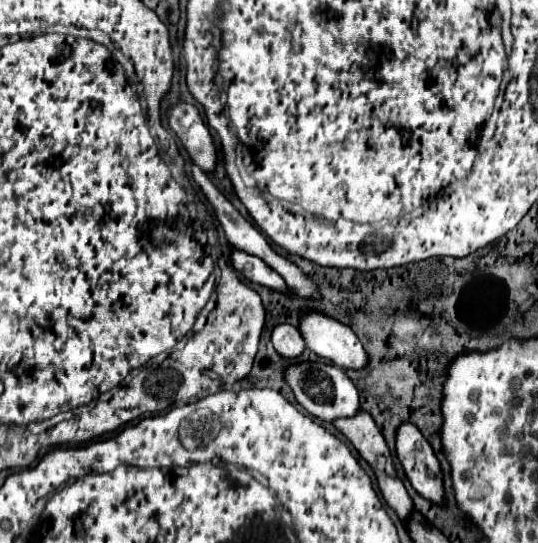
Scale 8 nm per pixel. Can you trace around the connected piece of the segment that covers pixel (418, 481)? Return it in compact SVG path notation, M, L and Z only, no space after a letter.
M399 425L395 435L395 451L413 489L429 501L443 503L443 477L439 461L415 425Z

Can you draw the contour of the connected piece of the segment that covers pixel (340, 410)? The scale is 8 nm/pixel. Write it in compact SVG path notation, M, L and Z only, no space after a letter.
M299 361L289 365L283 371L283 377L287 381L287 385L291 387L297 403L311 415L323 419L323 421L333 421L337 417L351 417L359 411L359 393L357 387L353 385L353 381L345 375L343 369L339 369L337 365L325 363L325 361Z

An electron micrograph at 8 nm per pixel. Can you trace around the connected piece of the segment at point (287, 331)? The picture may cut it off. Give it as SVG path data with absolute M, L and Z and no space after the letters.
M281 323L281 325L277 325L273 329L271 343L277 349L277 353L287 357L287 359L299 357L303 353L303 349L305 349L305 343L303 343L303 337L301 337L299 329L289 325L289 323Z

